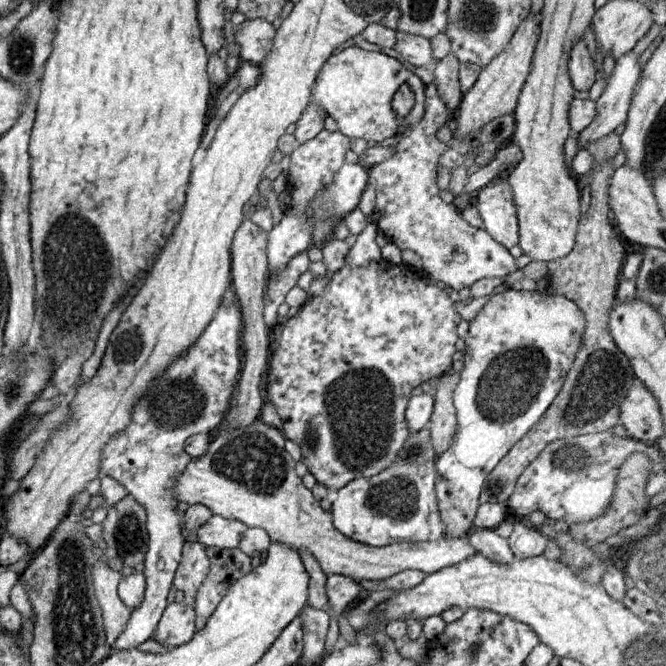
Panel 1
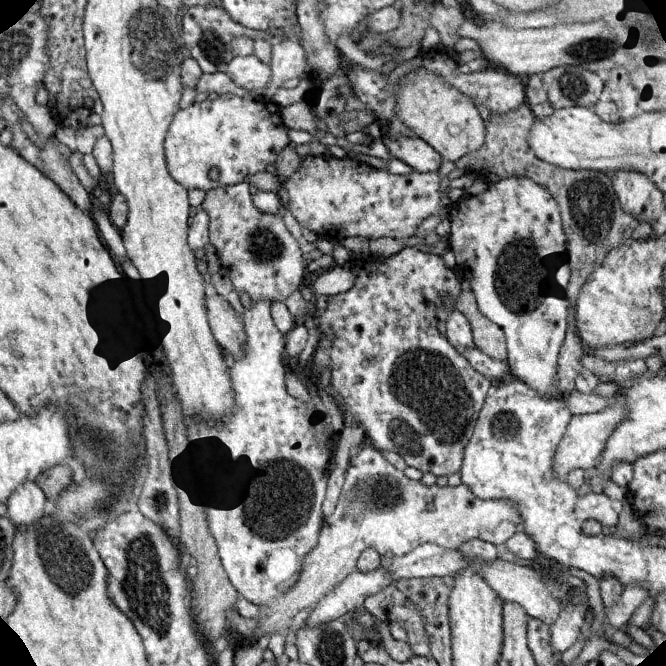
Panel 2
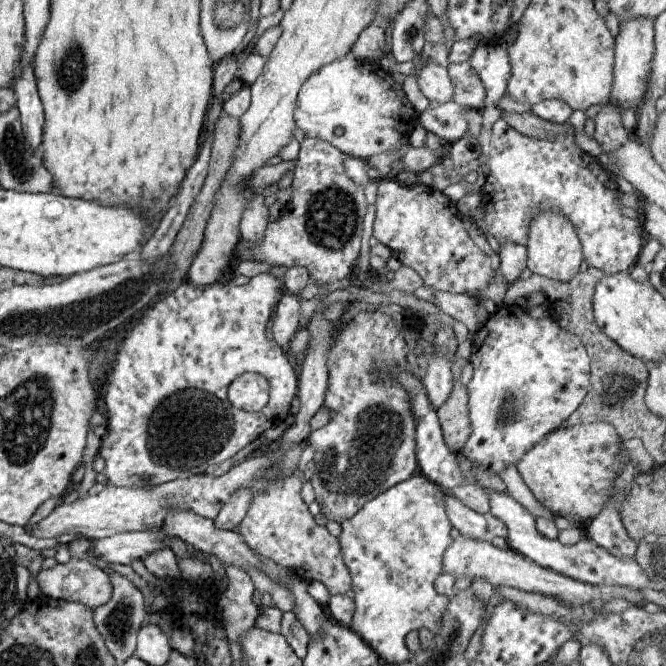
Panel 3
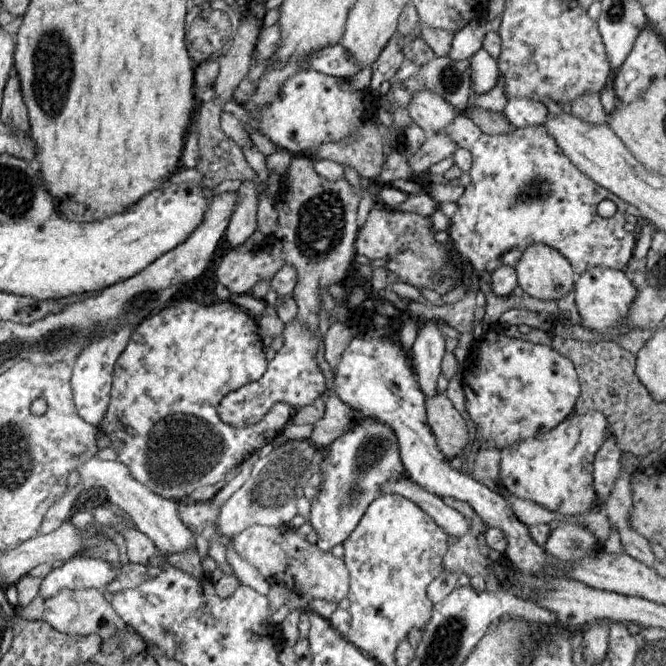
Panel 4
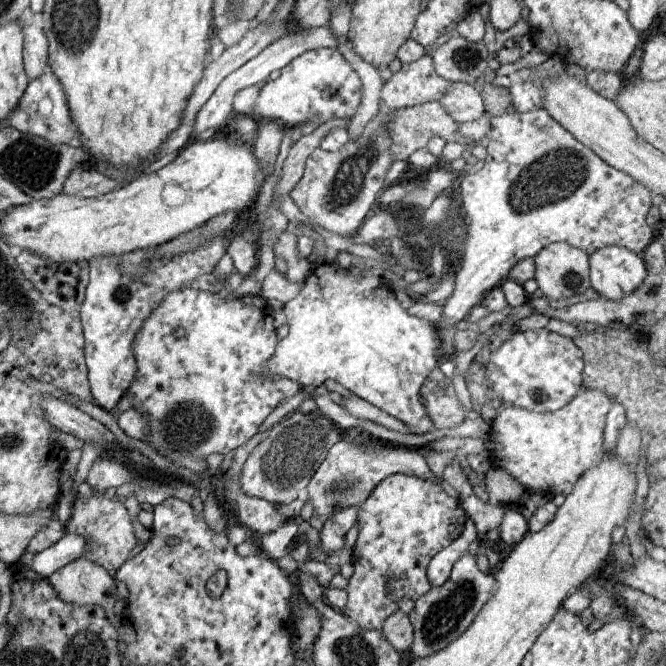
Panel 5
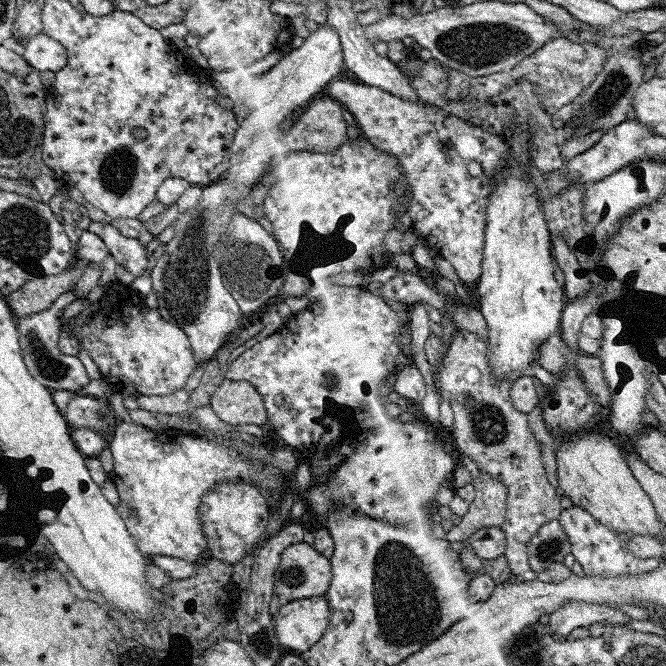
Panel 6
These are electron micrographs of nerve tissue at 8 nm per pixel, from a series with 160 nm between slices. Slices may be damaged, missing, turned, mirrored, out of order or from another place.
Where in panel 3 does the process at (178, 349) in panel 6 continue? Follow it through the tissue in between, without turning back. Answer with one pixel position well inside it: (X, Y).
(395, 547)

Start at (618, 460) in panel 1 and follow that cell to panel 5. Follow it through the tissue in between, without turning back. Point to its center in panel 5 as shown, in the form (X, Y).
(547, 453)

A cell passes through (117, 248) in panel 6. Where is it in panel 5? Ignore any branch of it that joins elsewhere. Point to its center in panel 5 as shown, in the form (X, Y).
(335, 530)

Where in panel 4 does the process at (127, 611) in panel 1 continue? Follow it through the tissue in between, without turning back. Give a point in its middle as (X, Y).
(75, 612)

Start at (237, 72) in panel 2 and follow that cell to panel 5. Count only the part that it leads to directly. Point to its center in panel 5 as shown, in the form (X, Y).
(464, 103)

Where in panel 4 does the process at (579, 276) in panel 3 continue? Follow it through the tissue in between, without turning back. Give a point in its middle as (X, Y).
(607, 375)

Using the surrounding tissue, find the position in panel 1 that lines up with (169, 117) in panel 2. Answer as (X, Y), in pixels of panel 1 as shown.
(337, 39)

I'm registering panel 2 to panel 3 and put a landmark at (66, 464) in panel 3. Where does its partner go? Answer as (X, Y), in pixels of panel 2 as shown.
(201, 600)

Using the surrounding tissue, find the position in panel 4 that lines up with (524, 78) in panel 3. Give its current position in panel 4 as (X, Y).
(504, 90)

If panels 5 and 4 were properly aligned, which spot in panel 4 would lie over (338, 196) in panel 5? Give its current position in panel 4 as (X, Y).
(323, 214)

